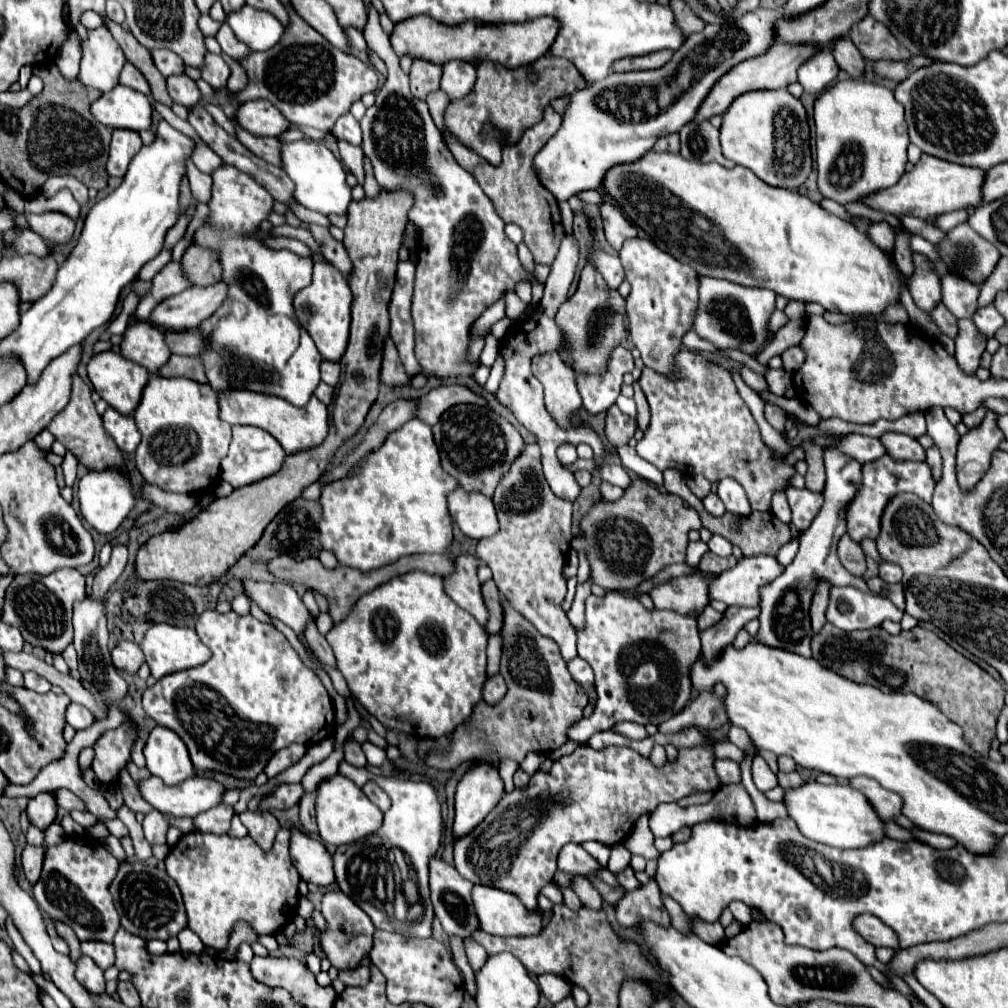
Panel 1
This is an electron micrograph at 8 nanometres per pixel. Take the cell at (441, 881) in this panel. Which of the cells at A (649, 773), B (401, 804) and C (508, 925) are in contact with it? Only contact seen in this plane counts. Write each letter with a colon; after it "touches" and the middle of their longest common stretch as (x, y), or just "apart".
A: touches (462, 875)
B: touches (429, 886)
C: touches (474, 907)

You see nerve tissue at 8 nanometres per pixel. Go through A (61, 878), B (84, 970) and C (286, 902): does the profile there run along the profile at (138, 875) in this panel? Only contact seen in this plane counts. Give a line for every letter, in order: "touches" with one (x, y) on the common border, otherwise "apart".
A: touches (112, 895)
B: apart
C: touches (181, 895)

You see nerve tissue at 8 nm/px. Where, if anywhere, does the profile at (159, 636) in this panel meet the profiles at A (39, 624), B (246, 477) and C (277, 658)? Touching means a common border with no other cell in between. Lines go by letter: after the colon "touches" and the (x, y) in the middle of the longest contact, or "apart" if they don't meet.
A: apart
B: apart
C: touches (195, 666)

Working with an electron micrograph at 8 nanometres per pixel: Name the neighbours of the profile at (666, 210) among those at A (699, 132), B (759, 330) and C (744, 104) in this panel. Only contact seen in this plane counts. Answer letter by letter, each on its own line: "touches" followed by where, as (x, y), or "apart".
A: touches (706, 162)
B: touches (740, 283)
C: touches (765, 181)

